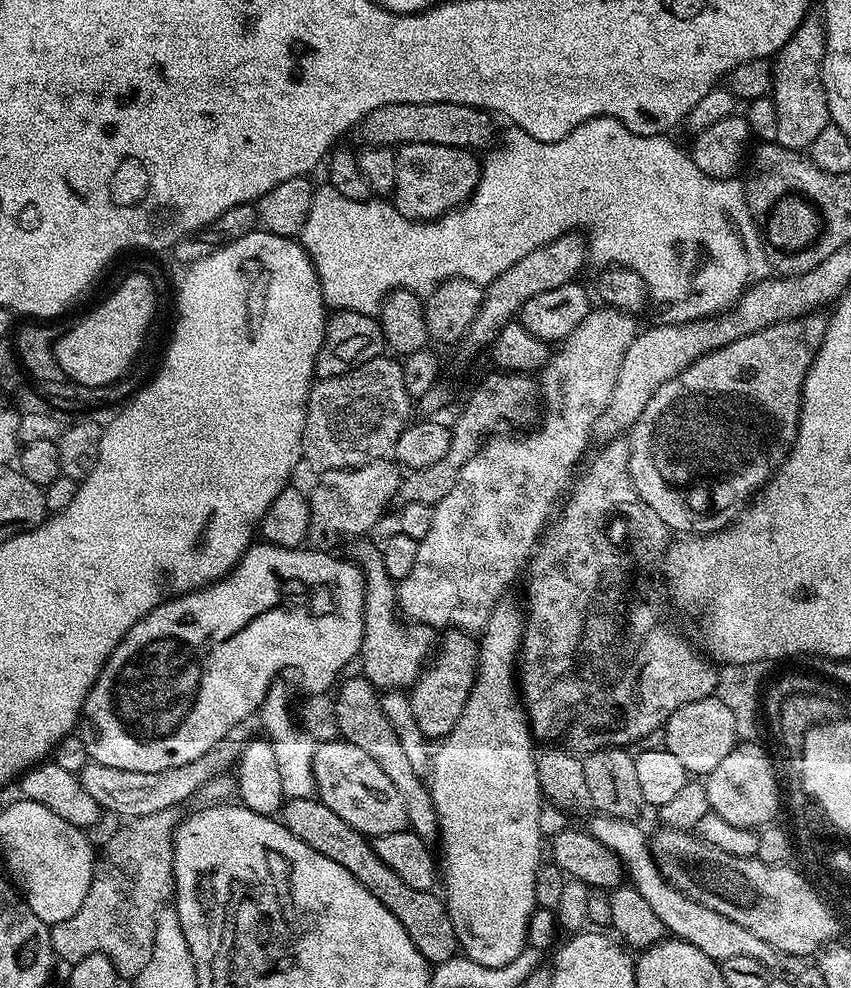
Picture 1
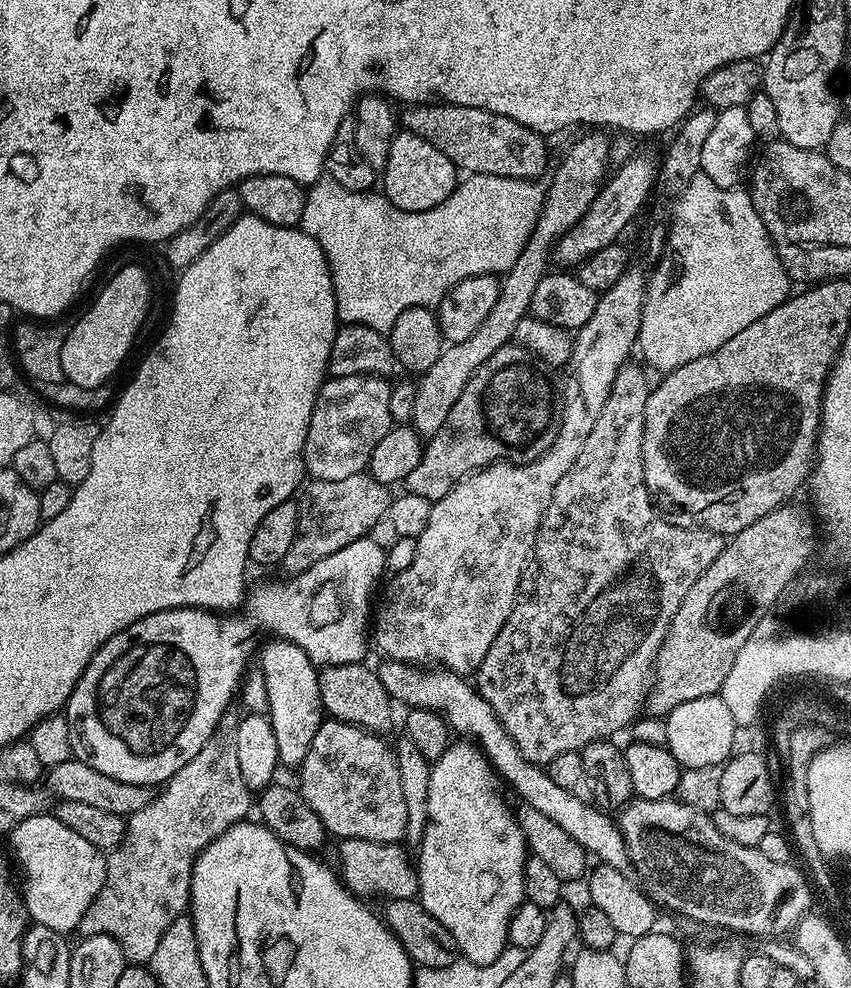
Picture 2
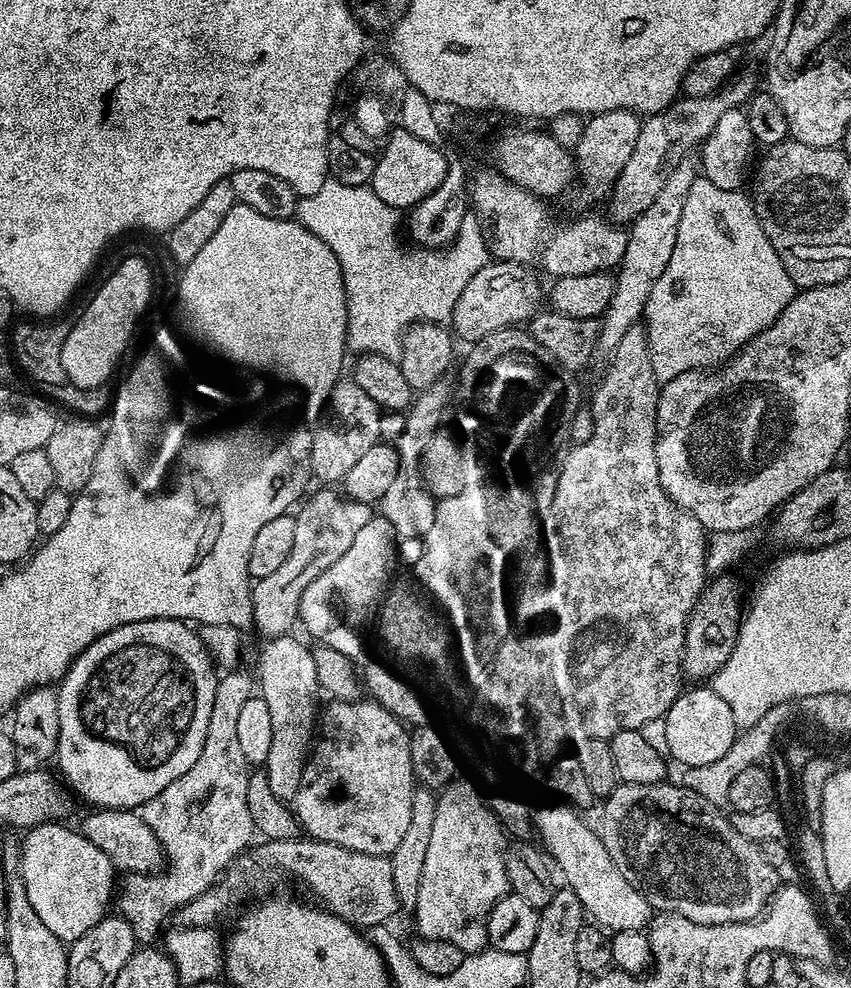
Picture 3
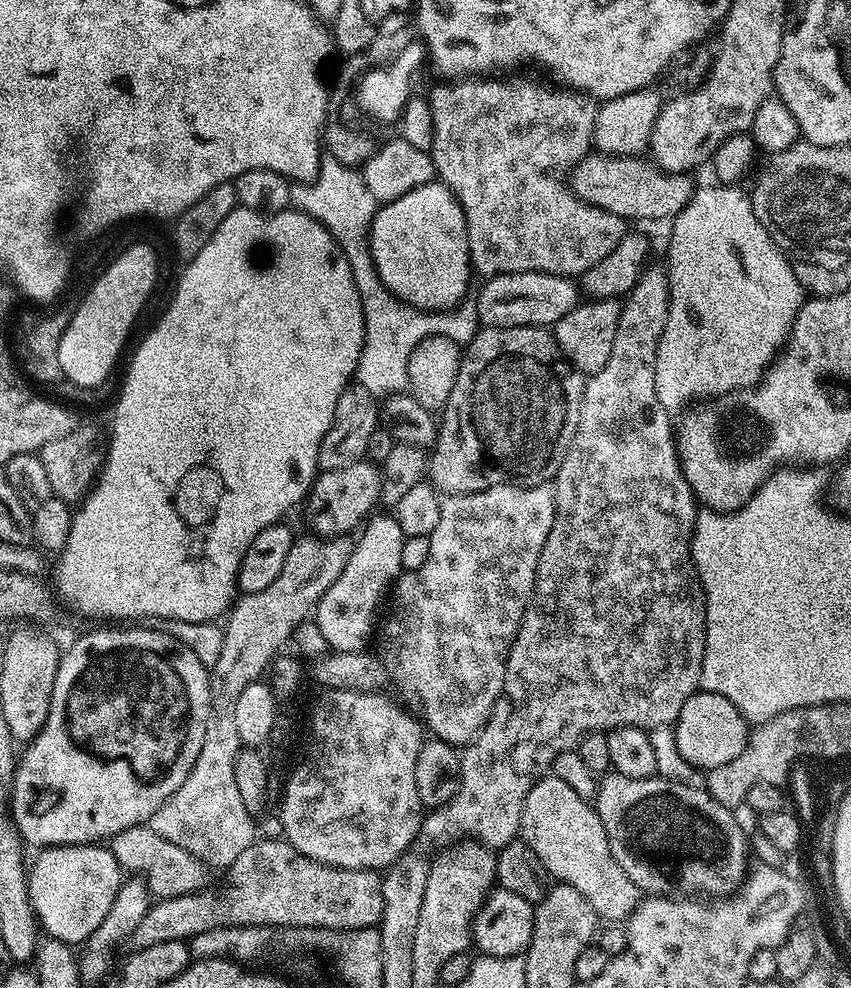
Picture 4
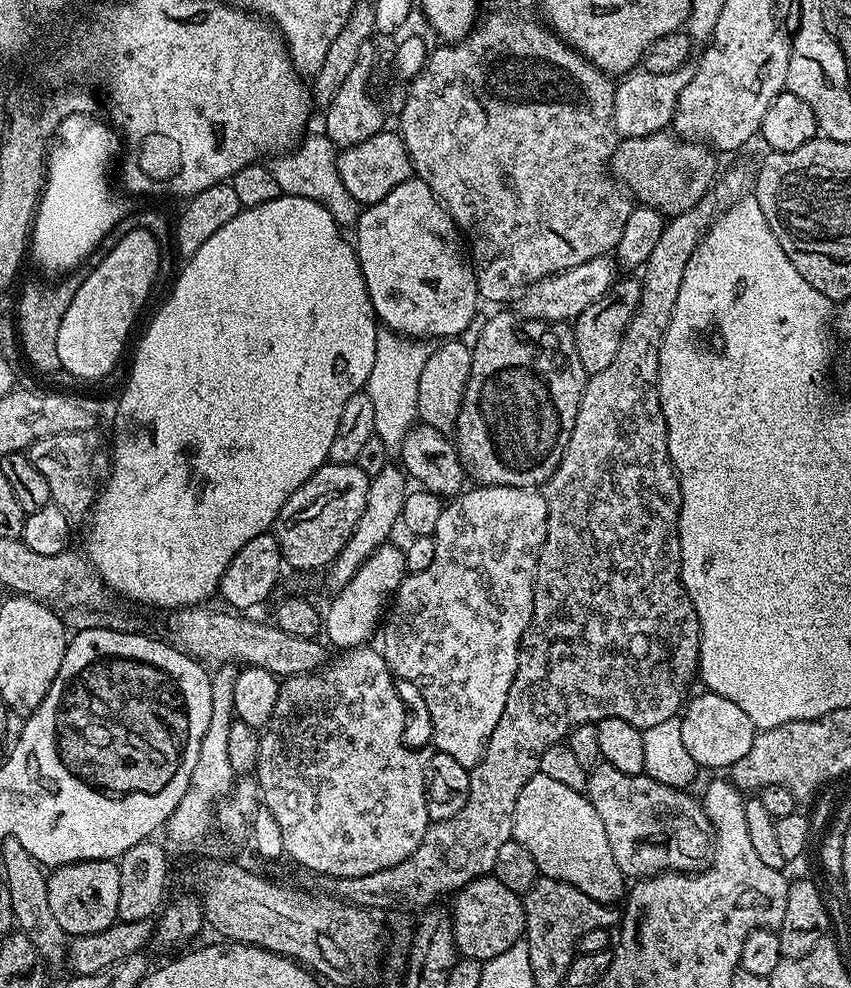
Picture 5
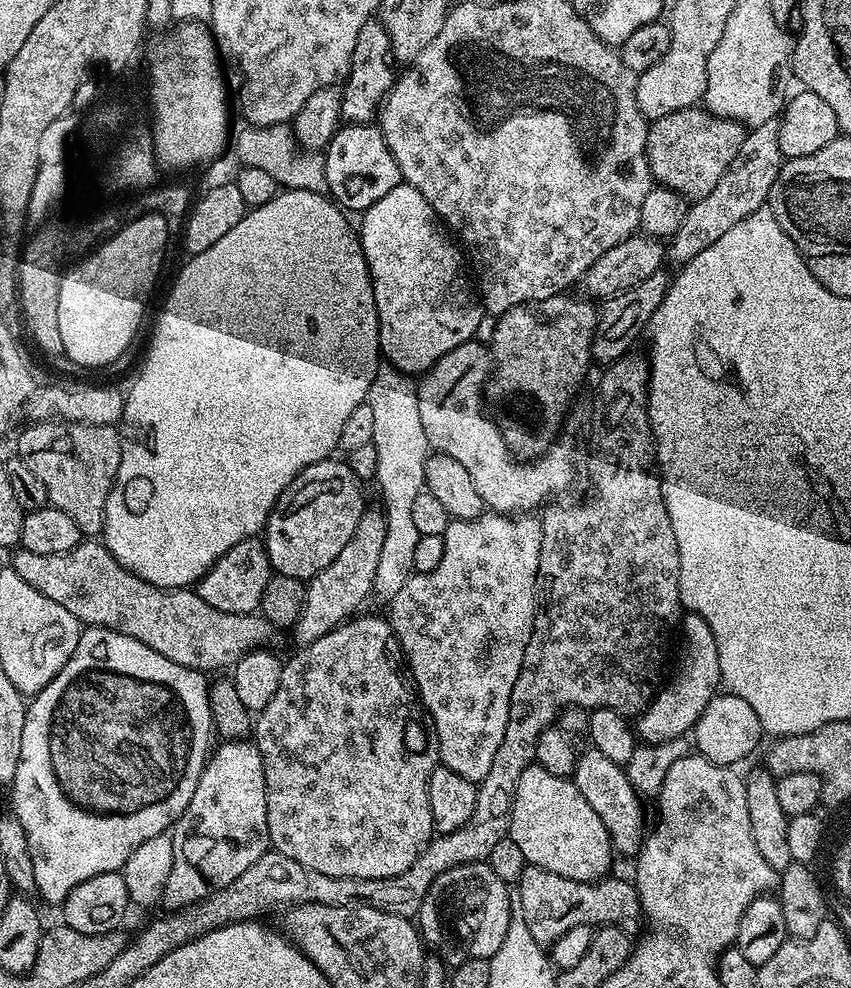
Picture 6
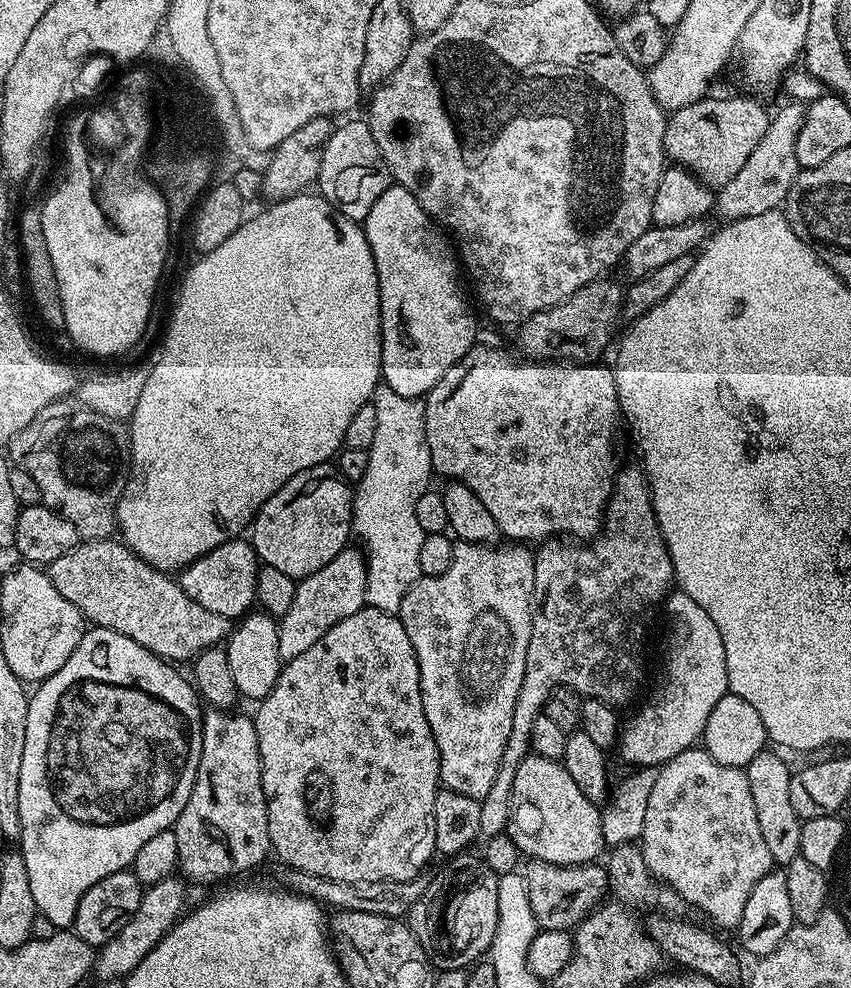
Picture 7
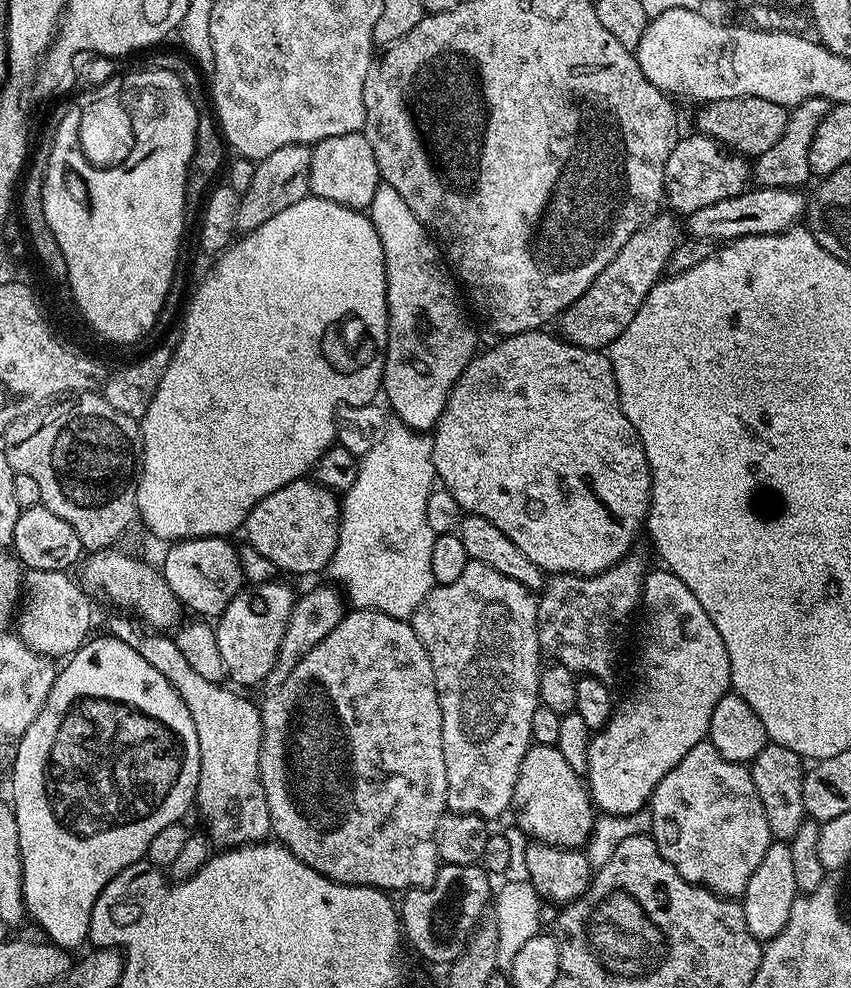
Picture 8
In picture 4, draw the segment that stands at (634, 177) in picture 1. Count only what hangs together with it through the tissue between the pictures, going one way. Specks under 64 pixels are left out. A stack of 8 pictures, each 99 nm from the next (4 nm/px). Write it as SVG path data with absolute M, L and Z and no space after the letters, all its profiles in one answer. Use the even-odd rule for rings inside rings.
M325 155L320 162L320 172L307 183L292 184L291 207L305 212L336 239L350 270L354 274L354 286L358 286L358 298L362 302L364 315L364 345L358 358L355 379L363 383L366 390L377 398L392 396L408 386L410 354L418 342L427 336L449 336L457 342L467 342L478 331L478 317L471 307L430 312L412 307L389 292L380 281L368 248L368 228L376 213L378 202L366 186L363 175L355 168L344 168L338 158ZM740 186L715 187L697 187L693 191L690 202L675 216L670 224L672 237L668 240L668 264L666 263L668 273L668 317L656 347L654 386L658 394L658 402L662 402L662 406L672 414L679 413L685 405L697 398L715 398L725 392L735 392L737 388L755 386L760 377L764 375L765 370L768 369L768 365L776 359L780 349L783 348L794 318L806 299L806 289L798 282L790 262L784 257L783 250L772 241L766 226L762 226L762 222L758 222L758 218L754 214L751 195L745 189L743 192L743 187Z

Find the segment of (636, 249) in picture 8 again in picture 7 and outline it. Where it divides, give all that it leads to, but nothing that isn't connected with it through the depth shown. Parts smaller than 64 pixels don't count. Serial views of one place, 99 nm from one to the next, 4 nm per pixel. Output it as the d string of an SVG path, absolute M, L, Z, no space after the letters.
M608 278L582 286L561 304L536 312L519 325L516 340L525 357L536 362L592 362L612 340L612 323L621 315L625 289L611 284Z

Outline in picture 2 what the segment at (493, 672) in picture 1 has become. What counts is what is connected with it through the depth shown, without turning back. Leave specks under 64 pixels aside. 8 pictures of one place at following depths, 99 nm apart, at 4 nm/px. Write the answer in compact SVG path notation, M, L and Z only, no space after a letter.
M460 742L464 744L449 743L446 751L442 754L442 758L431 761L432 769L430 770L430 794L426 797L426 814L428 821L426 822L426 830L424 837L419 842L418 851L420 851L420 860L415 861L416 873L418 874L418 882L420 883L420 891L418 899L420 905L425 908L434 918L438 918L438 922L442 922L442 926L446 926L446 930L450 930L450 935L456 943L456 951L463 959L474 962L478 966L486 966L490 962L494 962L496 958L504 953L504 949L509 947L508 943L508 927L510 926L510 918L520 909L521 904L525 903L524 899L524 862L528 859L530 853L528 844L524 841L524 835L520 829L520 824L516 820L513 809L504 805L502 797L496 793L496 782L498 776L494 771L488 759L483 752L472 742Z

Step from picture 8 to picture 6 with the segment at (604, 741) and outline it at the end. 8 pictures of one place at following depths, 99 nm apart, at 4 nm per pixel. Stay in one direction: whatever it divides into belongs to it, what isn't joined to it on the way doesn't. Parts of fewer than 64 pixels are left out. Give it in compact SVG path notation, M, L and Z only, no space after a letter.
M688 614L683 617L682 632L683 628L685 648L680 656L680 669L673 674L669 684L667 681L657 691L652 703L639 717L638 736L641 741L657 743L691 733L702 710L706 710L706 706L721 687L718 646L714 642L710 626L706 626L706 622L700 616Z

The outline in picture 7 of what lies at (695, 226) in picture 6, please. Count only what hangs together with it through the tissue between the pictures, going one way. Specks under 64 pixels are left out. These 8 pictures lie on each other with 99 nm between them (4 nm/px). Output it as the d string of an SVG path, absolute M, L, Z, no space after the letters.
M800 102L787 103L777 112L771 113L762 142L754 146L754 151L750 158L746 158L742 170L738 170L738 174L734 174L734 178L730 178L730 182L726 182L715 193L714 212L725 216L725 221L750 218L754 214L766 214L779 209L800 175L802 169L797 155L794 154L794 142L798 142L798 130L802 130L805 105Z

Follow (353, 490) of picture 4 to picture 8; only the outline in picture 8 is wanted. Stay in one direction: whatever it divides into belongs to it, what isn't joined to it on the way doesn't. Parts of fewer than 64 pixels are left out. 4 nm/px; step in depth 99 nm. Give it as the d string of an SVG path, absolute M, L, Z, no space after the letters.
M315 479L295 480L282 490L274 490L250 510L242 529L248 535L247 543L258 554L270 558L281 572L308 576L311 572L323 573L334 558L340 529L340 500L337 493L316 483Z

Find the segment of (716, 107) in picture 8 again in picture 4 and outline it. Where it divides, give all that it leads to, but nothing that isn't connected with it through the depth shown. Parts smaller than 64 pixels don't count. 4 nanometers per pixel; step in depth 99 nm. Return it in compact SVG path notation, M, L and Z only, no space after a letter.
M589 154L567 173L568 187L579 200L598 206L610 214L618 214L625 222L632 220L671 221L690 202L694 191L693 177L682 172L663 172L651 159L639 156L605 156Z

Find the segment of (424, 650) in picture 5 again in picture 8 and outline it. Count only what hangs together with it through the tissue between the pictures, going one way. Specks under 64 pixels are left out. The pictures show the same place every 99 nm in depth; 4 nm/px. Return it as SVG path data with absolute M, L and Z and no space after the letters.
M469 560L466 570L462 570L461 576L455 582L436 584L430 590L430 594L426 594L422 606L418 606L416 613L410 617L412 629L418 634L422 646L426 646L426 654L430 654L430 662L434 666L434 682L442 710L442 754L446 754L447 811L449 812L474 814L483 820L492 822L495 821L495 816L500 816L504 811L512 808L514 786L518 782L518 770L522 766L522 758L526 754L526 750L533 745L530 721L534 718L534 710L541 707L538 682L542 667L542 653L536 629L537 603L538 600L533 589L522 586L522 582L514 582L514 578L506 578L506 574L498 574L498 570L490 570L490 566L486 566L482 562Z

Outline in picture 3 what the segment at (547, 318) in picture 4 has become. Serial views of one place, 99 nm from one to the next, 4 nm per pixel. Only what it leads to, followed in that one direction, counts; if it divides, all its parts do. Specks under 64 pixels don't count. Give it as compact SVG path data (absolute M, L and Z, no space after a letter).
M493 259L486 266L482 266L482 270L478 270L478 274L474 274L474 278L470 278L470 282L466 282L466 290L460 292L458 302L452 311L450 328L459 339L461 336L462 339L468 340L467 342L475 342L503 328L523 325L541 311L541 308L540 284L536 281L532 270L525 265L515 264L512 260Z

